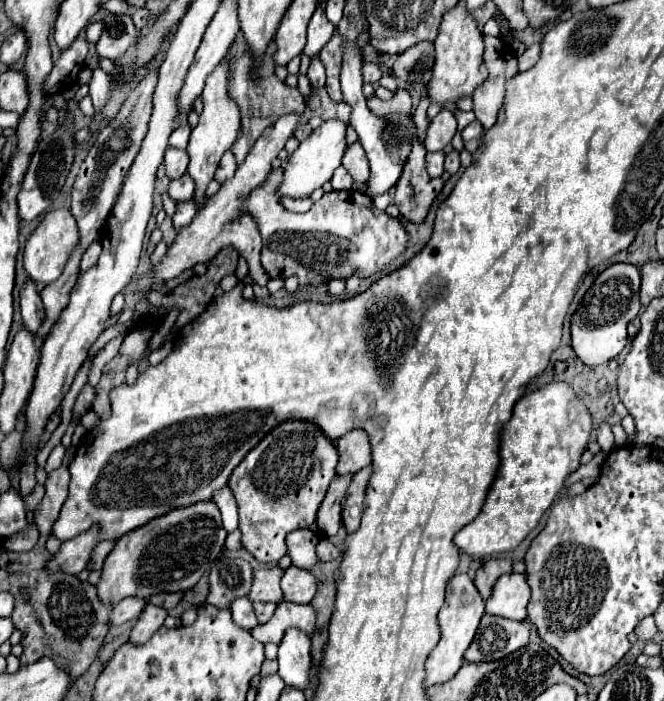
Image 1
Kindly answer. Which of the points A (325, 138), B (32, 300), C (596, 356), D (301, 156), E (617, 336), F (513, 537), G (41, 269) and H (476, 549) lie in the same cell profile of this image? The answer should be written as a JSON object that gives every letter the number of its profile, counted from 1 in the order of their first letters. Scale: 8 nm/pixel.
{"A":1,"B":2,"C":3,"D":1,"E":3,"F":4,"G":5,"H":4}

